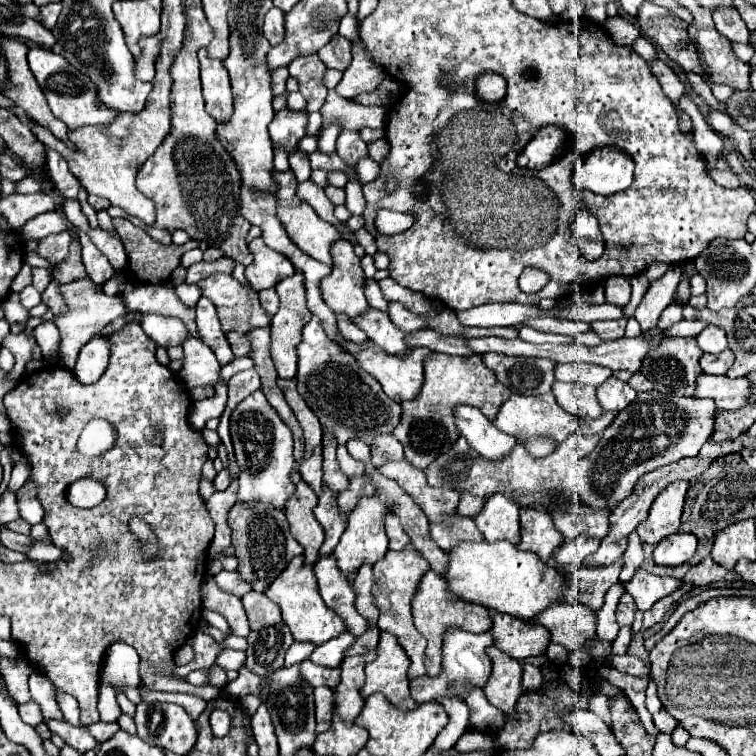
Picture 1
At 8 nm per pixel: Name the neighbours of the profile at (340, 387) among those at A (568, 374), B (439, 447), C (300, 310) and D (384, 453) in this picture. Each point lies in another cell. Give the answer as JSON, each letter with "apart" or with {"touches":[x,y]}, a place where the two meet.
{"A":"apart","B":{"touches":[399,419]},"C":{"touches":[297,346]},"D":{"touches":[379,434]}}

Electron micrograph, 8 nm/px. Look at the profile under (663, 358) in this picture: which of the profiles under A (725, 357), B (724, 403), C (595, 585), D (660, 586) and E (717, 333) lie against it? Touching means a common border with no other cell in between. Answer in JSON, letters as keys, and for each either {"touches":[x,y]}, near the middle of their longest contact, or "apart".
{"A":{"touches":[699,362]},"B":{"touches":[695,383]},"C":"apart","D":"apart","E":{"touches":[699,346]}}

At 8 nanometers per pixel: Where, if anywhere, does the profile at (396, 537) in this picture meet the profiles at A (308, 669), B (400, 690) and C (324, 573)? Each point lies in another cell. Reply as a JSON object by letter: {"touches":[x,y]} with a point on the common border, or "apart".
{"A":"apart","B":"apart","C":"apart"}

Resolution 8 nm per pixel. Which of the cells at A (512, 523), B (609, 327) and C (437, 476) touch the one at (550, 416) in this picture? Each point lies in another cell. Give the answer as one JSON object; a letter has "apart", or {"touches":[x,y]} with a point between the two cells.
{"A":"apart","B":"apart","C":{"touches":[566,439]}}

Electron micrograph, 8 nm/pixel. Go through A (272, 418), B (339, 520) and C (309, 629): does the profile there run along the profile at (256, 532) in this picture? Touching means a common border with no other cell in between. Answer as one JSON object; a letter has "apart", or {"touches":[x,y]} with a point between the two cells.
{"A":{"touches":[260,503]},"B":"apart","C":{"touches":[281,572]}}

